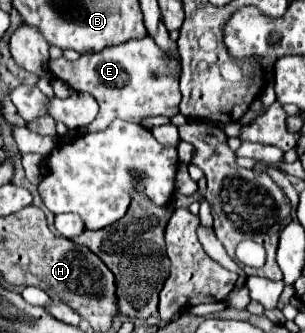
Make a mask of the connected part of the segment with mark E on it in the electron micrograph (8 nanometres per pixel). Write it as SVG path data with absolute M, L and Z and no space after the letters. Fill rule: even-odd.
M150 37L106 47L94 55L80 55L76 61L68 61L66 57L50 59L50 73L74 91L86 91L98 101L100 113L86 127L90 133L106 129L114 119L140 123L144 117L174 117L178 113L180 63L166 59Z

